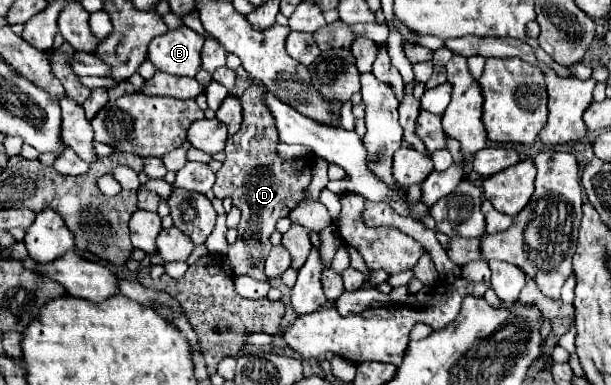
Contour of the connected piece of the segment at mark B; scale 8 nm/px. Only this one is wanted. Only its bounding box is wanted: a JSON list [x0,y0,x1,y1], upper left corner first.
[149,25,203,77]

